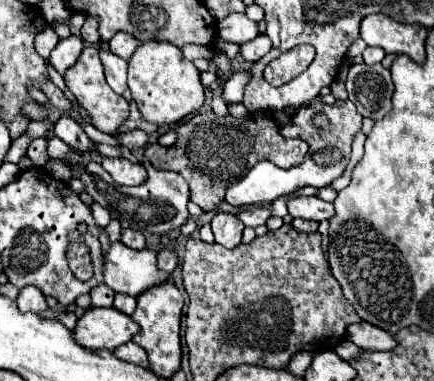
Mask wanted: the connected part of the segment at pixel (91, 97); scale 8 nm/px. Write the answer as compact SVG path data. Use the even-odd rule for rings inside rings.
M87 46L87 48L81 52L79 60L77 60L71 68L65 70L63 80L65 80L67 88L71 90L71 94L77 98L77 102L85 108L87 116L91 118L91 124L93 124L99 132L115 134L115 130L127 120L127 116L129 116L129 104L127 104L127 100L125 100L123 96L115 94L115 92L107 86L105 74L103 74L103 64L101 64L101 60L99 60L99 56L97 56L97 48Z

